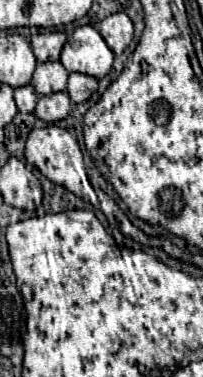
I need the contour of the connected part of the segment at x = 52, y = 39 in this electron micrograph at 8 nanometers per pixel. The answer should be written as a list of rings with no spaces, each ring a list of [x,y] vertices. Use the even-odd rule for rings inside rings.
[[[39,32],[31,38],[31,48],[37,56],[37,60],[47,62],[47,60],[59,60],[61,48],[67,42],[65,32]]]

